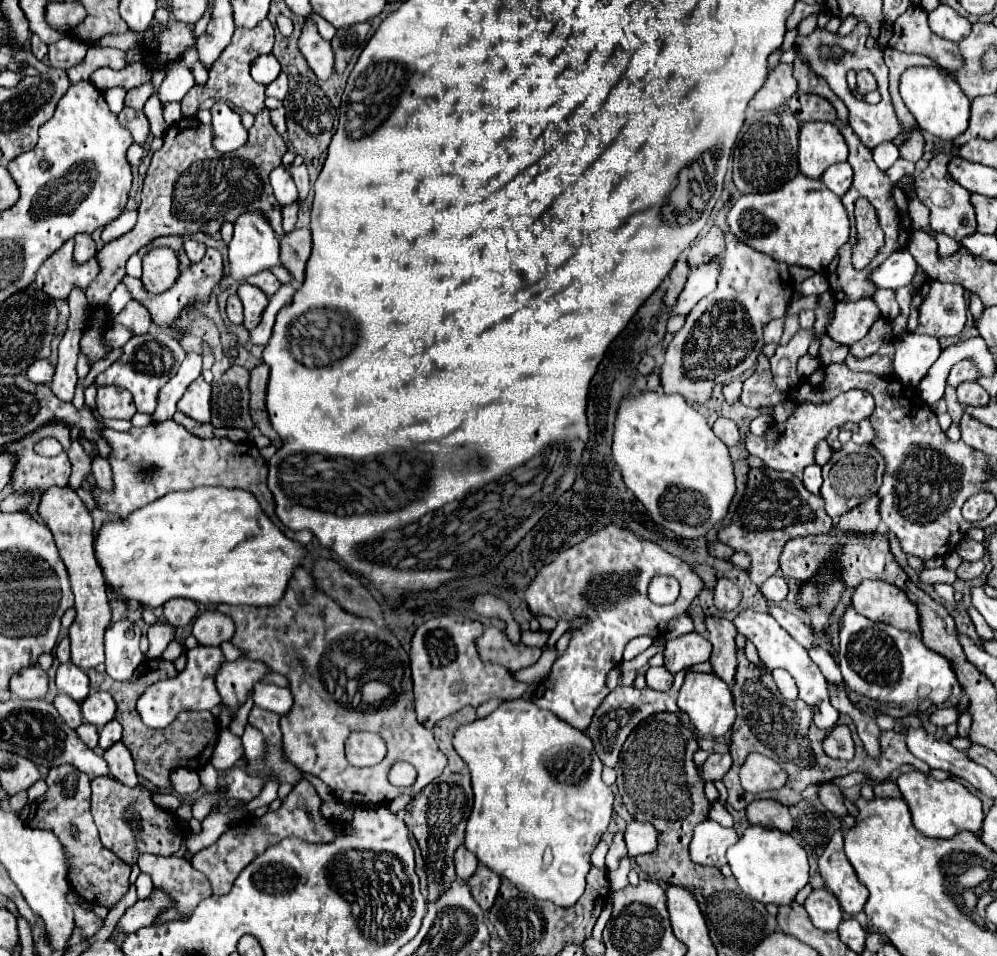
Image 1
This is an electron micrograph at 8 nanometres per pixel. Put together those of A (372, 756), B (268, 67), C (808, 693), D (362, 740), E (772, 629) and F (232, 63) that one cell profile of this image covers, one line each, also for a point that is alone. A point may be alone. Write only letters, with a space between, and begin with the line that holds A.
A D
B
C E
F

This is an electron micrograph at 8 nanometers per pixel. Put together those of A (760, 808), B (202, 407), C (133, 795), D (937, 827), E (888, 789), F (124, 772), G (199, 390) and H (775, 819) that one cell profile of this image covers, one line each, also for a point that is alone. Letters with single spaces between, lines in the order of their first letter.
A H
B G
C
D
E
F

